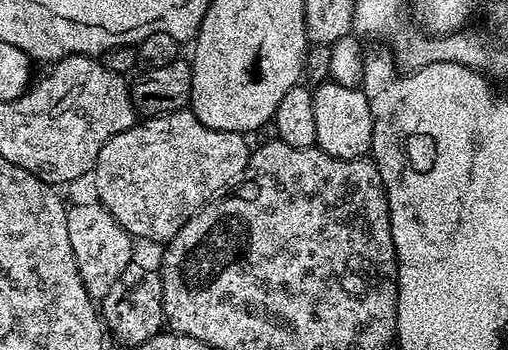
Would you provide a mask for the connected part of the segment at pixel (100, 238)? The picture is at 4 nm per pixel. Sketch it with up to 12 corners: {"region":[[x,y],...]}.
{"region":[[70,205],[80,279],[101,299],[135,242],[103,205]]}

